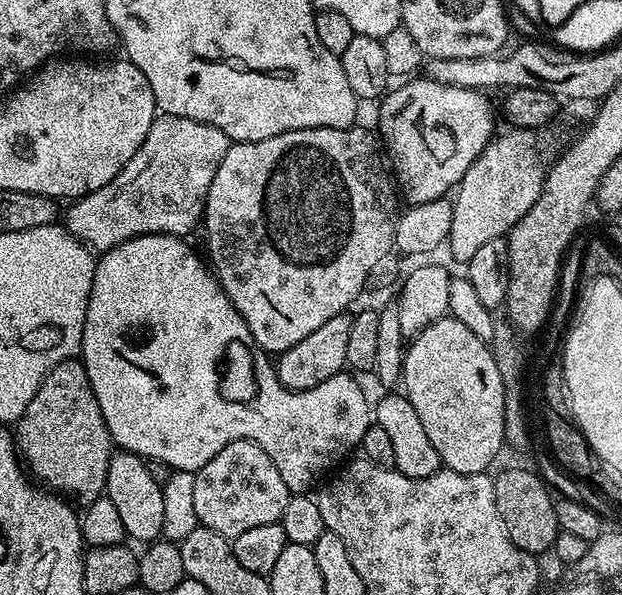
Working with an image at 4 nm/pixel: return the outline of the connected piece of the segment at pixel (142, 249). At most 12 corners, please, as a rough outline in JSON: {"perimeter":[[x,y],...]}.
{"perimeter":[[181,236],[97,257],[110,439],[193,473],[250,440],[292,494],[361,445],[345,371],[280,382]]}

